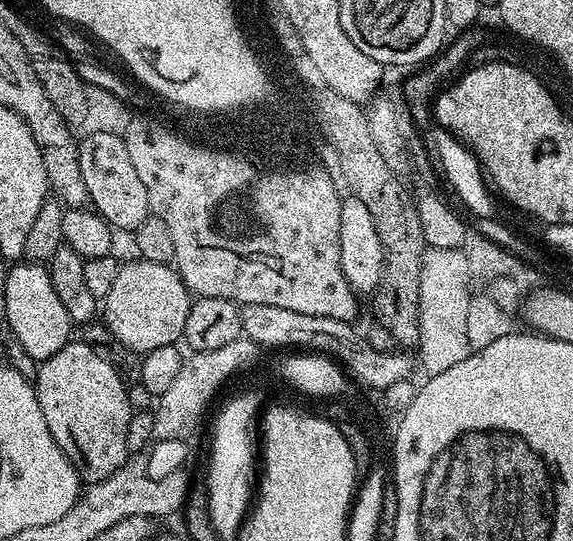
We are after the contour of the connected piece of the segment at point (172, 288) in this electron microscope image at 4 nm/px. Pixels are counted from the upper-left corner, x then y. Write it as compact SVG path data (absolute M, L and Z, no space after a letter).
M135 261L126 263L113 276L104 294L104 302L102 298L102 322L125 351L133 350L136 356L143 356L154 348L173 345L183 333L190 305L190 291L171 265Z

